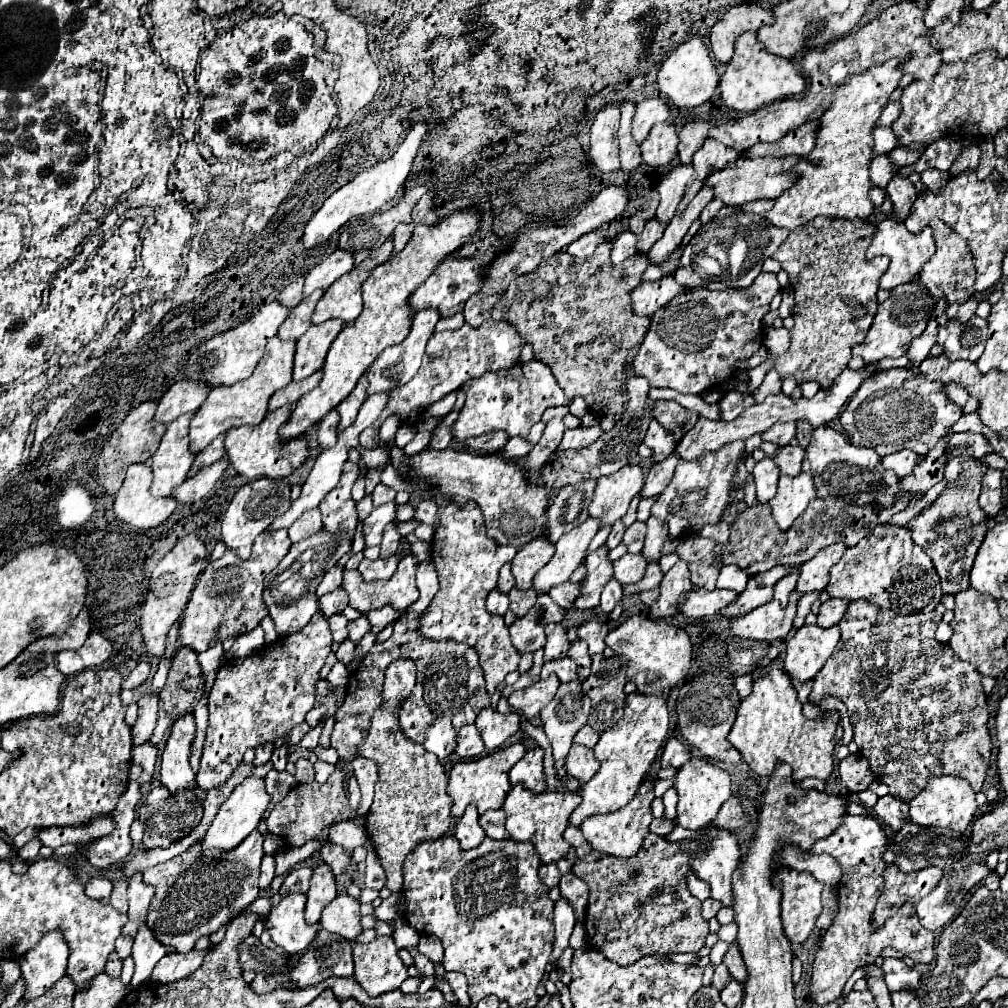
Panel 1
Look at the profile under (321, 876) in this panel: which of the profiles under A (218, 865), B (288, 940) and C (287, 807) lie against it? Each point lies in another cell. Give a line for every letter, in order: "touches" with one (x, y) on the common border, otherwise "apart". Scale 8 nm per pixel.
A: apart
B: touches (304, 912)
C: apart

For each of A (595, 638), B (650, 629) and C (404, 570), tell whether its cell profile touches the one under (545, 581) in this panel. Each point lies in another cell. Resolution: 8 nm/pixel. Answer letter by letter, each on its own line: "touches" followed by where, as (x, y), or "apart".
A: apart
B: apart
C: apart

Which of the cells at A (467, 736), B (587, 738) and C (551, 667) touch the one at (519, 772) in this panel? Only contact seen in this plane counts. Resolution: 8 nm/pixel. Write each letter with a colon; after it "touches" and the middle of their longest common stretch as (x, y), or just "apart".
A: apart
B: apart
C: apart

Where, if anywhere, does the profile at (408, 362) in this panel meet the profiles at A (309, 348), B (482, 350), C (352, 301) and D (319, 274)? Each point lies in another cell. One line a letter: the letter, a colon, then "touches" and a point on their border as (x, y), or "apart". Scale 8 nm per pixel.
A: apart
B: touches (419, 366)
C: apart
D: apart

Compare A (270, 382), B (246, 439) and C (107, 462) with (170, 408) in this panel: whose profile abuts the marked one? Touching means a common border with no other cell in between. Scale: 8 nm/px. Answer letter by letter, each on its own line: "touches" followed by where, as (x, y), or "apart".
A: touches (203, 402)
B: apart
C: touches (156, 419)

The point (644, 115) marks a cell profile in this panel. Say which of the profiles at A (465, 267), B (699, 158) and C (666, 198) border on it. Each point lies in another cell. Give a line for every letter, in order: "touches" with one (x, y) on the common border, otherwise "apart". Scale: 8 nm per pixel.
A: apart
B: apart
C: apart

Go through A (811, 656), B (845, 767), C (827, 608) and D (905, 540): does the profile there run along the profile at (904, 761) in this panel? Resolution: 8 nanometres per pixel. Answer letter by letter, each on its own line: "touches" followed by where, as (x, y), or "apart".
A: touches (832, 652)
B: touches (868, 764)
C: touches (844, 613)
D: touches (891, 609)

